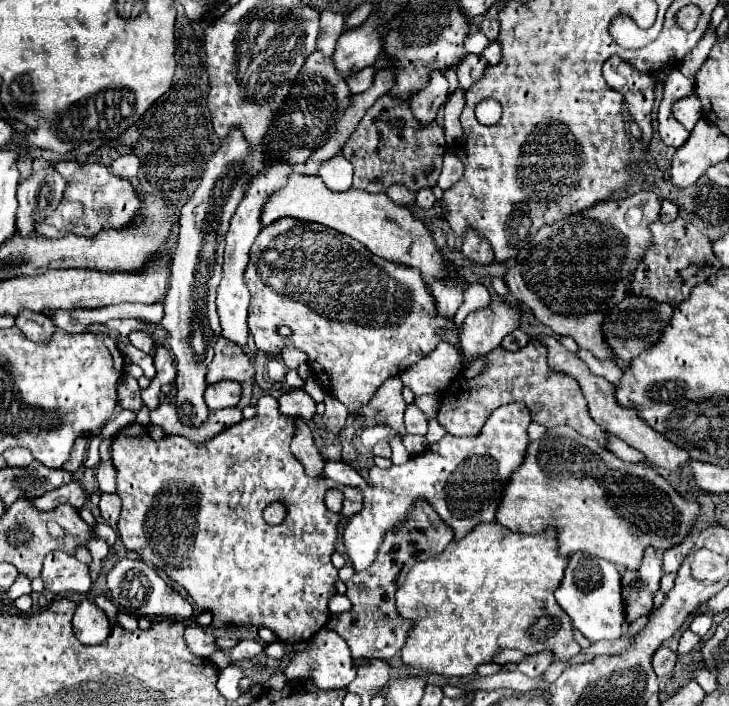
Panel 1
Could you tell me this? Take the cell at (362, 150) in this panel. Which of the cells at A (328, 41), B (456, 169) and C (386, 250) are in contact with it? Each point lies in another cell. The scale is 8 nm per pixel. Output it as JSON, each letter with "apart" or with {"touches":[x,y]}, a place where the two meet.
{"A":"apart","B":{"touches":[441,166]},"C":{"touches":[367,191]}}

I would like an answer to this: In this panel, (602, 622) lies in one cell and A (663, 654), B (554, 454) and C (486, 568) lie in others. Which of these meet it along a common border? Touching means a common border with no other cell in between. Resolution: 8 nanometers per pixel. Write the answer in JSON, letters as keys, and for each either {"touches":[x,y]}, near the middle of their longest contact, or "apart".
{"A":"apart","B":{"touches":[599,556]},"C":{"touches":[555,597]}}

